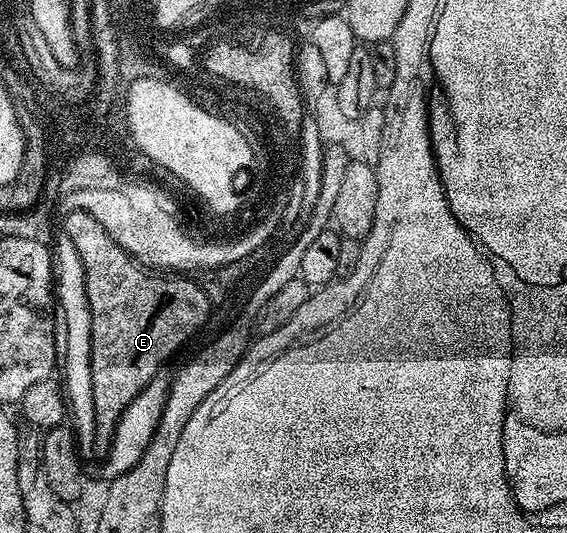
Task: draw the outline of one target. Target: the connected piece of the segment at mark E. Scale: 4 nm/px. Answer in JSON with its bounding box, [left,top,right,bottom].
[62,212,210,458]

